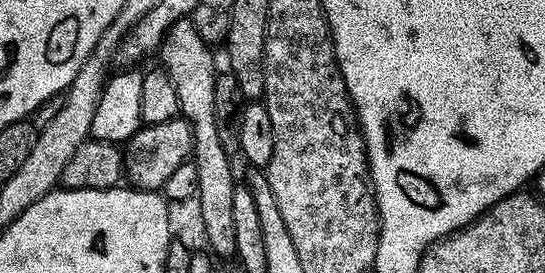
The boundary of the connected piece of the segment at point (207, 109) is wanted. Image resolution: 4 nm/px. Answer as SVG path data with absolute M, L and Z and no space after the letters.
M193 19L177 20L162 39L160 57L161 67L172 78L172 86L176 86L178 110L183 120L189 120L194 135L192 159L196 171L200 173L200 190L196 197L198 216L202 219L202 228L206 231L206 240L210 243L209 251L215 257L234 256L236 250L236 229L232 215L232 197L236 195L236 181L232 158L220 146L220 137L216 131L216 69L211 45L200 38Z

